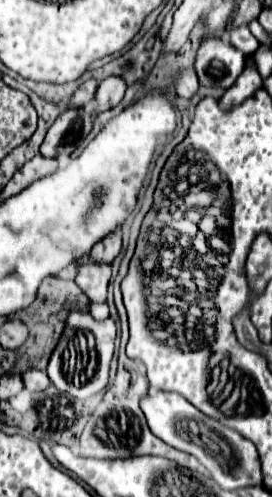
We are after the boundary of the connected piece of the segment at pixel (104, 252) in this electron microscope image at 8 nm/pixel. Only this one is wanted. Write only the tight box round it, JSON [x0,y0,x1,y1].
[90,231,122,265]

